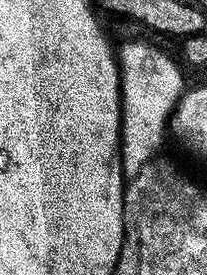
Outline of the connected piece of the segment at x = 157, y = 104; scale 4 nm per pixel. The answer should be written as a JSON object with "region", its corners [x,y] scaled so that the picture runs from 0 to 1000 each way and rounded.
{"region":[[[614,149],[570,167],[575,313],[594,378],[594,444],[575,480],[575,560],[599,647],[657,644],[681,607],[754,582],[787,491],[816,476],[816,444],[845,385],[894,335],[870,225],[821,207],[787,178],[710,149]]]}

